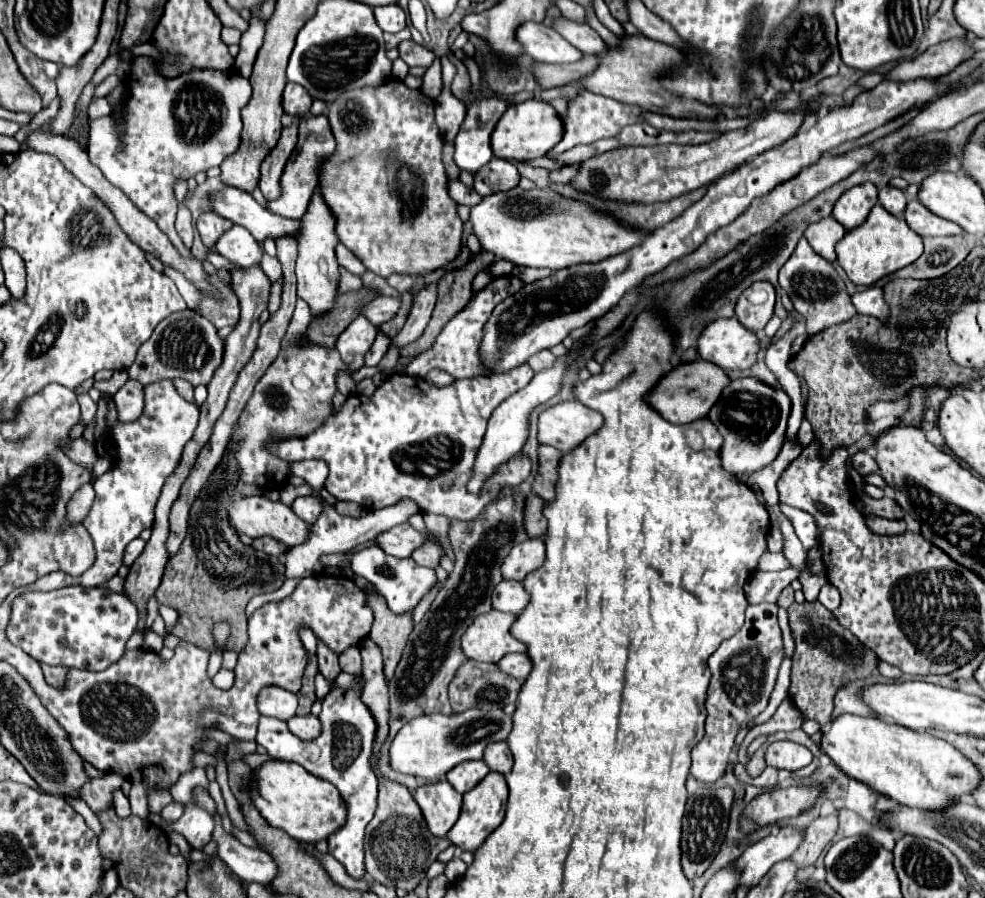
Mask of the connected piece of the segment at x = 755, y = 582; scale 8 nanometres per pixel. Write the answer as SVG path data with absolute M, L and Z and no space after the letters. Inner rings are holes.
M787 567L783 571L777 571L777 573L761 573L761 571L755 571L747 585L745 585L745 595L747 595L747 601L751 605L755 603L775 603L777 597L781 595L783 587L787 587L791 581L799 579L801 571L795 569L795 567Z

